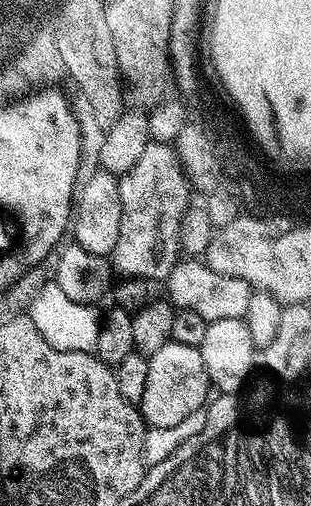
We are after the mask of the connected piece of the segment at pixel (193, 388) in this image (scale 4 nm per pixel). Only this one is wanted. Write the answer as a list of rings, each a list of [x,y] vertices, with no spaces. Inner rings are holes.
[[[170,341],[164,344],[164,348],[160,348],[160,352],[149,355],[149,360],[148,385],[144,387],[144,396],[140,403],[140,411],[147,427],[172,428],[172,424],[188,420],[192,412],[207,405],[212,387],[199,347]]]

